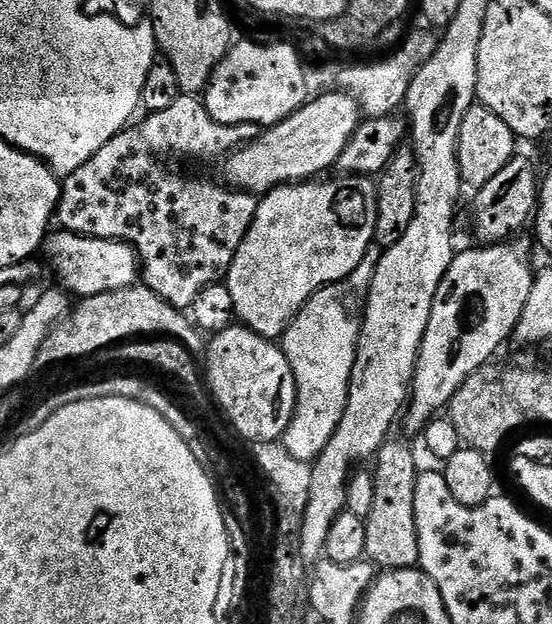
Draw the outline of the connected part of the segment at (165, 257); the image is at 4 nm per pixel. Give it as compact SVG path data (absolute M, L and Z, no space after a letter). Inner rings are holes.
M182 95L179 96L176 103L172 103L167 110L156 111L144 116L142 122L131 124L129 127L117 133L108 143L104 143L104 147L100 147L100 151L96 151L96 155L92 155L92 159L88 159L88 163L84 163L84 167L80 167L76 171L72 171L62 181L62 198L58 201L56 210L56 221L65 232L79 233L81 237L95 237L104 241L124 241L131 249L134 250L137 260L140 262L140 277L144 280L145 288L151 289L157 297L163 297L168 304L174 305L177 309L183 311L189 310L205 289L212 285L219 284L225 278L229 271L233 257L237 253L237 249L241 245L246 232L253 222L253 217L257 212L259 198L255 194L245 191L235 191L233 188L227 187L225 184L217 185L214 181L205 181L202 177L189 177L186 174L186 161L210 161L213 157L218 157L222 152L225 154L231 148L229 128L217 125L207 111L205 104L197 96Z

